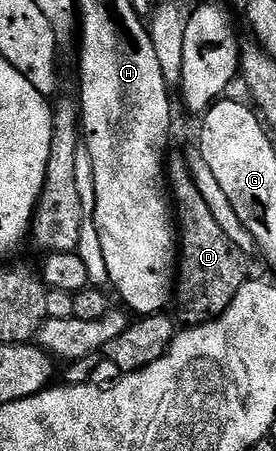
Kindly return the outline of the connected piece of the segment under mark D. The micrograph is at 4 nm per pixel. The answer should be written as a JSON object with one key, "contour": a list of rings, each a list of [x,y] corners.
{"contour":[[[171,155],[168,160],[168,191],[176,205],[176,227],[180,233],[180,255],[178,258],[178,270],[176,273],[176,304],[178,300],[177,319],[183,320],[183,325],[193,326],[196,324],[206,324],[209,320],[215,320],[236,298],[240,286],[244,286],[248,279],[246,273],[247,253],[236,246],[236,242],[228,239],[228,234],[224,234],[224,229],[216,222],[212,210],[204,203],[204,197],[200,194],[199,187],[192,178],[188,170],[188,162],[185,155]]]}

